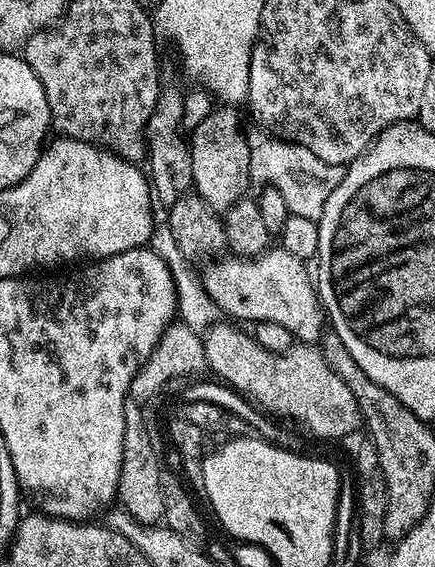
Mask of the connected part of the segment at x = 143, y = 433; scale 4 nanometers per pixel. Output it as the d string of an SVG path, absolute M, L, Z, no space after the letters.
M133 401L125 404L125 432L123 433L123 465L117 486L120 506L137 523L157 525L165 518L165 490L161 484L163 464L157 460L145 415Z

